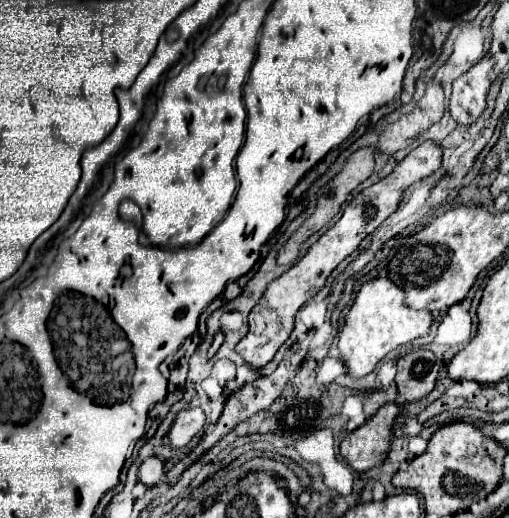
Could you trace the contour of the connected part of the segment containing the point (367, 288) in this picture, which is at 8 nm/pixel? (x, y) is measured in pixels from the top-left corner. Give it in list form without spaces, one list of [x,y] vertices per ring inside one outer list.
[[[376,278],[366,282],[346,316],[346,324],[340,330],[338,340],[338,350],[344,364],[348,366],[348,374],[352,378],[370,374],[388,352],[418,336],[426,336],[432,322],[434,318],[428,314],[428,310],[412,310],[404,304],[404,290],[400,290],[400,286],[396,286],[390,278]]]

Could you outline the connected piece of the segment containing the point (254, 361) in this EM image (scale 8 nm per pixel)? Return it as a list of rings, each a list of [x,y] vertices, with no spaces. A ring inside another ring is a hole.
[[[432,140],[422,142],[418,148],[414,148],[394,168],[394,172],[388,178],[384,178],[384,180],[368,186],[366,190],[362,190],[348,204],[342,218],[326,234],[322,234],[316,244],[310,246],[310,250],[306,252],[306,256],[302,260],[298,260],[288,272],[284,272],[280,278],[276,278],[274,282],[268,284],[268,290],[264,292],[264,298],[260,298],[260,302],[250,312],[250,330],[248,330],[248,334],[236,346],[240,356],[252,368],[260,370],[262,366],[266,366],[274,358],[278,348],[288,340],[288,336],[294,330],[294,316],[296,316],[298,308],[304,302],[308,302],[310,298],[314,298],[322,290],[322,286],[326,284],[326,278],[336,270],[336,266],[346,256],[356,252],[360,242],[368,234],[372,234],[398,208],[404,190],[410,188],[414,182],[432,176],[440,168],[440,162],[442,162],[442,148],[436,146]]]

